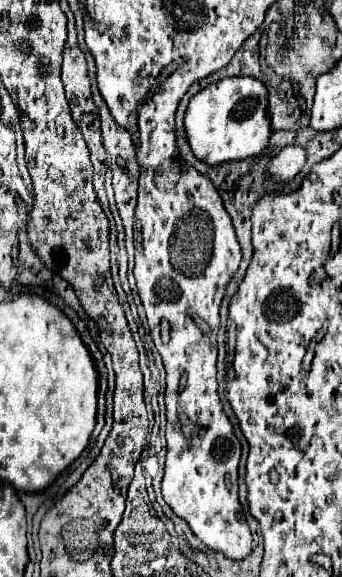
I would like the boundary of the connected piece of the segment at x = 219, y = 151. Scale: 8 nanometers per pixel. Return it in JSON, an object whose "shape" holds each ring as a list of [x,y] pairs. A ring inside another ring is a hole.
{"shape":[[[249,76],[223,78],[195,94],[185,112],[185,130],[193,154],[209,166],[245,160],[265,150],[273,134],[267,112],[267,88]]]}

